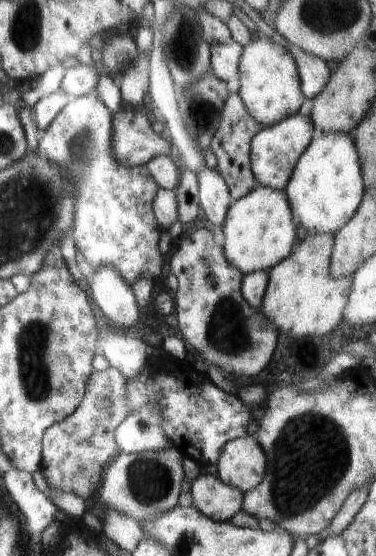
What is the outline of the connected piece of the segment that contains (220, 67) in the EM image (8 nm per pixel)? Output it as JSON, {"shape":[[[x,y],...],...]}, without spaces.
{"shape":[[[236,41],[214,43],[210,47],[211,71],[224,82],[236,85],[239,80],[239,60],[243,47]]]}

